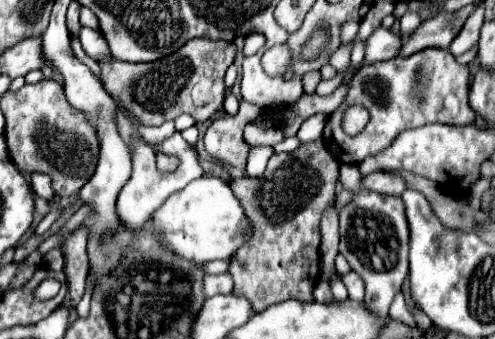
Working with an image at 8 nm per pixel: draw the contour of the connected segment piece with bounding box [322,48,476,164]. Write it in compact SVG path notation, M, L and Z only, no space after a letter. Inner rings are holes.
M426 48L408 58L392 58L374 64L364 64L350 74L346 80L348 94L344 102L328 116L324 126L326 148L336 156L340 164L360 164L366 156L376 156L386 150L394 138L408 128L418 128L424 124L470 124L476 120L474 110L468 104L468 66L456 64L448 50ZM362 104L370 112L370 122L364 132L351 136L342 129L342 112L352 106Z

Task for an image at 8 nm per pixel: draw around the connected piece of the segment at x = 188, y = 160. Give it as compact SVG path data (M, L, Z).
M138 142L132 150L132 178L128 180L128 184L120 190L118 194L118 200L116 200L116 214L118 214L118 220L122 222L122 226L126 230L136 230L140 228L156 208L160 208L160 204L164 204L164 200L182 190L188 182L192 180L198 180L204 176L204 170L200 166L200 156L198 152L186 142L184 144L184 164L178 164L178 168L170 174L160 174L156 166L156 156L152 152L152 148L148 144L142 144Z

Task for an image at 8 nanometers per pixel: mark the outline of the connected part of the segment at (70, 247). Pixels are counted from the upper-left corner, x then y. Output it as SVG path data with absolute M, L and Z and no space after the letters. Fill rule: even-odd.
M80 226L74 232L70 232L64 240L64 256L66 256L66 278L70 288L70 300L72 306L76 306L84 294L84 282L88 274L88 226Z

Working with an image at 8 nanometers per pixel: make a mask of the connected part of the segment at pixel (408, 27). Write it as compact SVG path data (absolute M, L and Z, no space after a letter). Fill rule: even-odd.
M406 12L404 16L402 16L402 20L400 20L400 26L402 26L402 34L406 34L406 36L410 36L418 26L420 26L420 16L416 14L416 12Z

